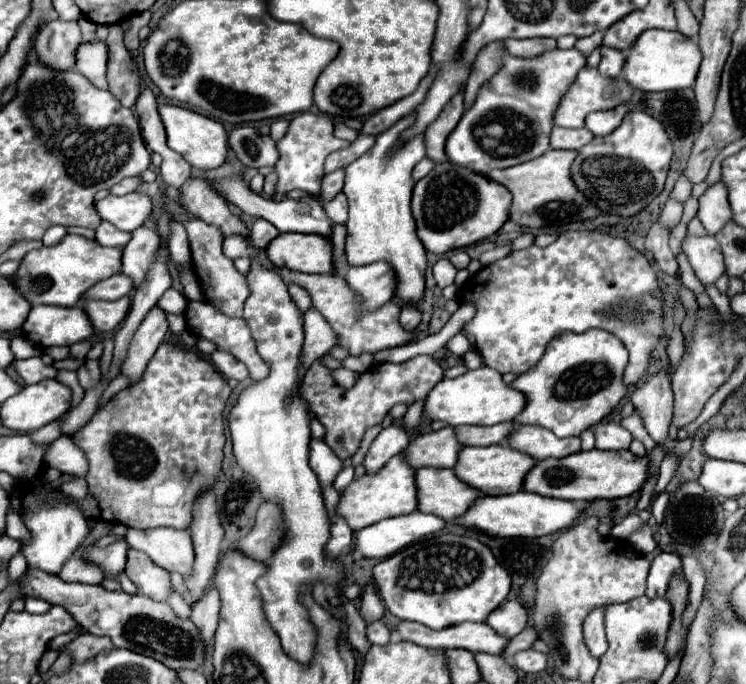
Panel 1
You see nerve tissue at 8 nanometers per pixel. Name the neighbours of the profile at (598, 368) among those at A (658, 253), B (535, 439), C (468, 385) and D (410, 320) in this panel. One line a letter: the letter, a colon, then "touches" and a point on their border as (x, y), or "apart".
A: apart
B: touches (547, 429)
C: touches (524, 399)
D: apart

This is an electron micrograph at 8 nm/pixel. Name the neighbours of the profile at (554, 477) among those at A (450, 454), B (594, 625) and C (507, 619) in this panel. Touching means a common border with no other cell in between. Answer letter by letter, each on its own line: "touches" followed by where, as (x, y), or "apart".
A: apart
B: apart
C: apart

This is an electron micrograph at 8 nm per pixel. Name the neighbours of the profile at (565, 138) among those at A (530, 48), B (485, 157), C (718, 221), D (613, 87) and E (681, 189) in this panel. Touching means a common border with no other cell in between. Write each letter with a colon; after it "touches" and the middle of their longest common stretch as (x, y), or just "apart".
A: apart
B: touches (550, 136)
C: apart
D: touches (568, 127)
E: apart

